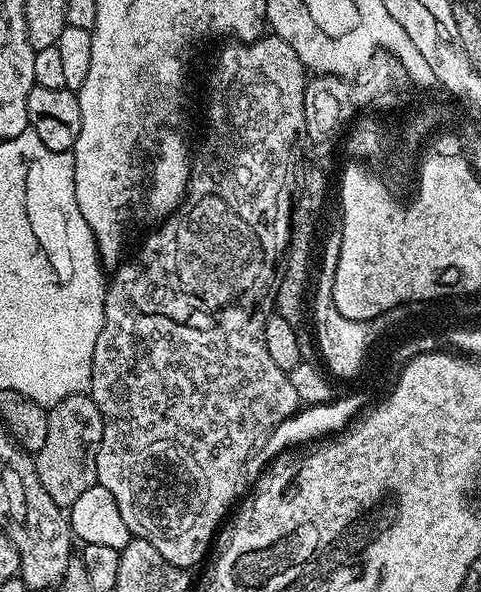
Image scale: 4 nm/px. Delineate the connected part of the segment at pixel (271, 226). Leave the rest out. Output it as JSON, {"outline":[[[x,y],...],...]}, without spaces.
{"outline":[[[264,36],[264,37],[262,37],[262,38],[259,38],[259,39],[258,39],[258,40],[257,40],[257,41],[255,41],[255,42],[244,42],[244,43],[242,43],[242,44],[227,44],[227,45],[235,45],[235,46],[227,46],[227,47],[225,47],[225,48],[224,48],[224,50],[223,50],[223,51],[221,51],[221,52],[220,52],[220,54],[219,54],[219,55],[217,55],[217,56],[216,56],[216,58],[215,58],[215,67],[213,67],[213,68],[212,68],[212,70],[211,70],[211,79],[209,79],[209,80],[208,80],[208,82],[207,82],[207,135],[205,135],[205,136],[204,136],[204,138],[203,138],[203,143],[201,143],[201,144],[200,144],[200,146],[199,146],[199,151],[197,151],[197,152],[196,152],[196,151],[194,151],[194,154],[193,154],[193,161],[192,161],[192,163],[191,163],[191,179],[189,179],[189,180],[188,180],[188,182],[187,182],[187,196],[186,196],[186,198],[184,198],[184,199],[183,199],[183,201],[182,201],[182,202],[180,202],[180,204],[179,204],[179,206],[178,206],[178,208],[177,208],[177,209],[175,209],[175,211],[173,211],[173,212],[172,212],[172,213],[171,213],[171,214],[168,214],[168,215],[167,215],[167,217],[166,217],[166,219],[165,219],[165,221],[164,221],[164,222],[163,222],[163,223],[162,223],[162,224],[159,224],[159,225],[156,225],[156,226],[159,226],[159,227],[157,227],[157,228],[156,228],[156,230],[155,230],[155,231],[153,231],[153,232],[152,232],[152,234],[151,234],[151,235],[149,235],[149,236],[148,236],[148,238],[147,238],[147,239],[145,239],[145,240],[144,240],[144,242],[143,242],[143,243],[141,243],[141,244],[140,244],[140,246],[139,246],[139,251],[137,251],[137,252],[136,252],[136,254],[135,254],[135,255],[133,255],[133,256],[132,256],[132,258],[131,258],[131,259],[129,259],[129,258],[130,258],[130,257],[128,257],[128,258],[127,258],[127,259],[126,259],[126,260],[123,260],[123,261],[120,261],[120,263],[119,263],[119,265],[118,265],[118,266],[116,266],[116,267],[114,267],[114,270],[113,270],[113,273],[112,273],[112,274],[115,274],[115,275],[113,275],[113,276],[112,276],[112,278],[111,278],[111,275],[110,275],[110,278],[109,278],[109,281],[108,281],[108,282],[107,282],[107,295],[106,295],[106,296],[105,296],[105,304],[104,304],[104,305],[103,305],[103,327],[102,327],[102,328],[101,328],[101,332],[100,332],[100,333],[99,333],[99,335],[98,335],[98,336],[97,336],[97,344],[96,344],[96,345],[95,345],[95,347],[94,347],[94,348],[93,348],[93,364],[92,364],[92,365],[91,365],[91,389],[90,389],[90,391],[89,391],[89,393],[90,393],[90,396],[91,396],[91,398],[92,398],[92,400],[93,400],[93,401],[94,401],[94,402],[95,402],[95,403],[96,403],[96,404],[97,404],[97,408],[98,408],[98,409],[99,409],[99,411],[100,411],[100,412],[101,412],[101,416],[102,416],[102,417],[103,417],[103,435],[102,435],[102,436],[101,436],[101,444],[100,444],[100,445],[99,445],[99,451],[98,451],[98,452],[97,452],[97,476],[98,476],[98,477],[99,477],[99,480],[98,480],[98,485],[100,485],[100,486],[103,486],[103,487],[105,487],[105,488],[106,488],[106,490],[108,490],[108,491],[109,491],[109,492],[113,492],[113,500],[117,500],[117,509],[118,509],[118,510],[119,510],[119,511],[121,511],[121,520],[125,520],[125,528],[126,528],[126,529],[127,529],[127,532],[128,532],[128,535],[130,535],[130,537],[131,537],[131,538],[140,538],[140,539],[141,539],[141,540],[149,540],[149,544],[153,544],[153,548],[157,548],[157,552],[161,552],[161,556],[165,556],[165,560],[169,560],[169,564],[173,564],[173,565],[174,565],[174,566],[181,566],[181,567],[184,567],[184,568],[192,568],[192,567],[191,567],[191,566],[195,566],[195,565],[197,565],[197,564],[198,564],[198,562],[199,562],[199,561],[201,561],[201,560],[202,560],[202,558],[203,558],[203,557],[205,557],[205,556],[206,556],[206,554],[207,554],[207,549],[209,549],[209,548],[210,548],[210,546],[211,546],[211,541],[213,541],[213,540],[214,540],[214,538],[215,538],[215,529],[217,529],[217,528],[218,528],[218,526],[219,526],[219,521],[221,521],[221,520],[222,520],[222,518],[223,518],[223,517],[225,517],[225,516],[226,516],[226,514],[227,514],[227,509],[229,509],[229,508],[230,508],[230,506],[231,506],[231,505],[233,505],[233,506],[232,506],[232,507],[234,507],[234,506],[235,506],[235,505],[236,505],[236,503],[238,503],[238,502],[239,502],[239,501],[240,501],[240,499],[239,499],[239,500],[238,500],[238,498],[239,498],[239,493],[241,493],[241,492],[242,492],[242,490],[243,490],[243,470],[244,470],[244,471],[246,471],[246,470],[247,470],[247,469],[248,469],[248,458],[250,458],[250,456],[251,456],[251,455],[252,455],[252,453],[253,453],[253,451],[254,451],[254,450],[255,450],[255,449],[256,449],[256,447],[258,447],[258,446],[259,446],[259,444],[260,444],[260,443],[261,443],[261,442],[262,442],[262,441],[263,441],[263,439],[264,439],[264,438],[265,438],[265,437],[267,437],[267,435],[268,435],[268,434],[270,434],[270,432],[271,432],[271,431],[273,431],[273,430],[274,430],[274,429],[275,429],[275,428],[277,428],[277,426],[278,426],[278,425],[279,425],[279,424],[281,424],[281,422],[282,422],[282,421],[285,421],[285,420],[286,420],[286,418],[289,418],[289,417],[292,417],[292,416],[293,416],[293,415],[295,415],[295,414],[296,414],[296,411],[298,411],[298,410],[299,410],[299,409],[300,409],[300,406],[301,406],[301,396],[300,396],[300,395],[299,395],[299,393],[298,393],[298,392],[297,392],[297,388],[293,388],[293,384],[292,384],[292,383],[291,383],[291,379],[292,379],[292,375],[291,375],[291,374],[290,374],[290,373],[288,373],[288,371],[285,371],[285,370],[282,370],[282,369],[281,369],[281,368],[277,368],[277,364],[273,364],[273,360],[272,360],[272,358],[270,358],[270,357],[269,357],[269,351],[268,351],[268,350],[267,350],[267,349],[266,349],[266,348],[265,348],[265,324],[266,324],[266,323],[267,323],[267,319],[268,319],[268,318],[270,318],[270,317],[271,317],[271,315],[272,315],[272,313],[273,313],[273,299],[274,299],[274,296],[275,296],[275,291],[276,291],[276,283],[277,283],[277,275],[278,275],[278,274],[279,274],[279,273],[280,273],[280,270],[281,270],[281,263],[282,263],[282,262],[283,262],[283,261],[284,261],[284,258],[285,258],[285,255],[286,255],[286,253],[287,253],[287,251],[288,251],[288,242],[289,242],[289,241],[290,241],[290,240],[291,240],[291,210],[290,210],[290,209],[289,209],[289,207],[290,207],[290,206],[291,206],[291,205],[292,205],[292,202],[293,202],[293,197],[292,197],[292,196],[290,196],[290,194],[289,194],[289,193],[288,193],[288,187],[289,187],[289,180],[290,180],[290,174],[289,174],[289,173],[288,173],[288,171],[289,171],[289,170],[291,170],[291,166],[288,166],[288,163],[289,163],[289,162],[291,162],[291,159],[290,159],[290,158],[292,158],[292,155],[291,155],[291,149],[293,149],[293,148],[294,148],[294,146],[295,146],[295,145],[296,145],[296,144],[298,144],[298,142],[299,142],[299,141],[300,141],[300,138],[301,138],[301,136],[302,136],[302,133],[301,133],[301,131],[300,131],[300,127],[301,127],[301,126],[303,126],[303,105],[304,105],[304,104],[305,104],[305,90],[306,90],[306,86],[307,86],[307,82],[308,82],[308,79],[309,79],[309,74],[308,74],[308,71],[307,71],[307,70],[306,70],[306,69],[305,69],[305,68],[304,68],[304,67],[303,67],[303,65],[302,65],[302,64],[301,64],[301,60],[300,60],[300,59],[299,59],[299,57],[298,57],[298,56],[297,56],[297,52],[293,52],[293,48],[289,48],[289,44],[285,44],[285,40],[281,40],[281,39],[280,39],[280,38],[277,38],[277,37],[274,37],[274,36]]]}

